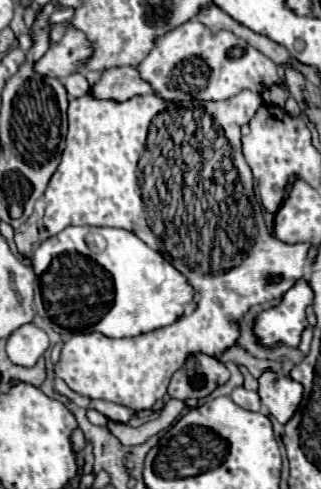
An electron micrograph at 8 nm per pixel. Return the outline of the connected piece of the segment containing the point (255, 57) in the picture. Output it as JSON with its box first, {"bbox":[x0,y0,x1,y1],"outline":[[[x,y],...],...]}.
{"bbox":[137,20,279,102],"outline":[[[189,20],[157,38],[149,56],[137,66],[137,72],[153,88],[153,94],[165,102],[227,100],[245,88],[263,92],[279,82],[277,66],[267,56],[229,30],[211,34],[197,20]]]}

